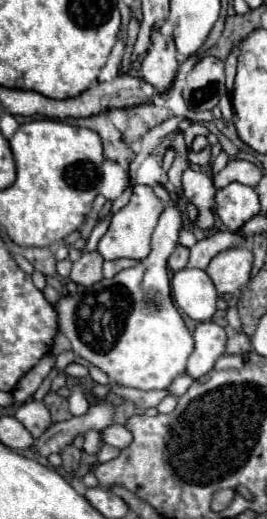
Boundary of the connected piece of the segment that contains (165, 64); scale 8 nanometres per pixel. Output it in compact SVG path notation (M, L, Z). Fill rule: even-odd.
M153 33L153 45L141 61L141 77L147 81L157 93L167 93L173 85L175 69L177 69L177 49L171 37Z

